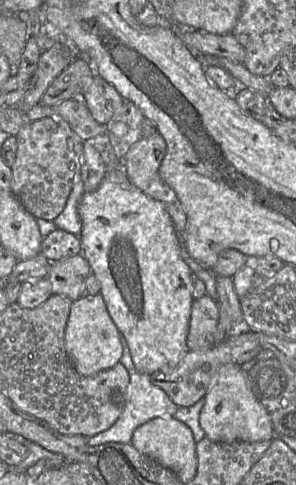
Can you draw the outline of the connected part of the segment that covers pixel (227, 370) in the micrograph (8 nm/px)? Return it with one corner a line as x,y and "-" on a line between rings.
225,364
213,377
200,412
200,426
213,442
259,442
276,437
271,418
253,394
247,374
238,364

